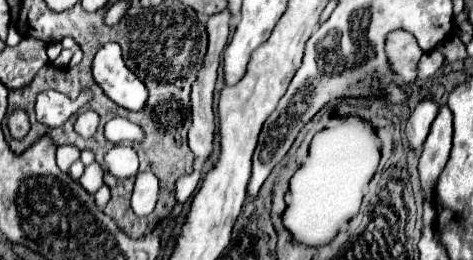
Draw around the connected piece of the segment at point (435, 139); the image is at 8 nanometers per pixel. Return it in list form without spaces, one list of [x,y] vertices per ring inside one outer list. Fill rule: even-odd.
[[[441,106],[433,122],[433,130],[425,140],[423,154],[419,158],[419,176],[423,190],[425,186],[429,186],[429,182],[435,182],[443,172],[451,152],[451,138],[453,138],[453,114],[447,106]]]

